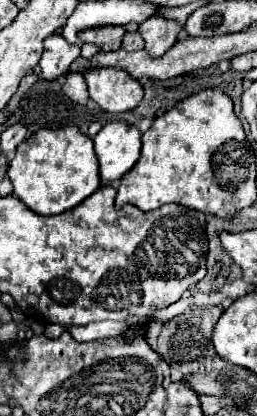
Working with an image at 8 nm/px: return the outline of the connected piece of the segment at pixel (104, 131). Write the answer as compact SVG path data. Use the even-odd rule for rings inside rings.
M108 123L94 137L94 151L98 155L100 179L122 179L140 159L140 131L128 123Z

